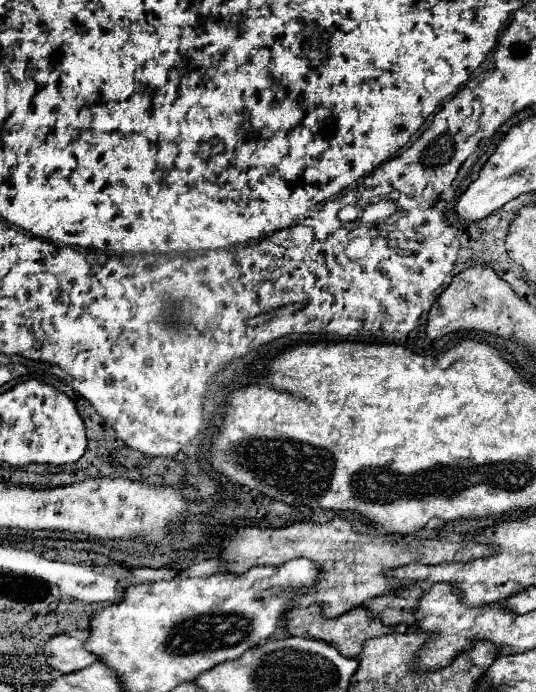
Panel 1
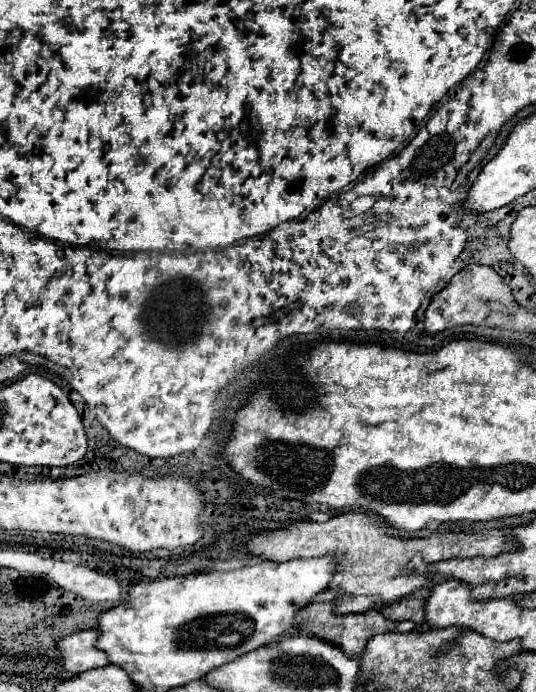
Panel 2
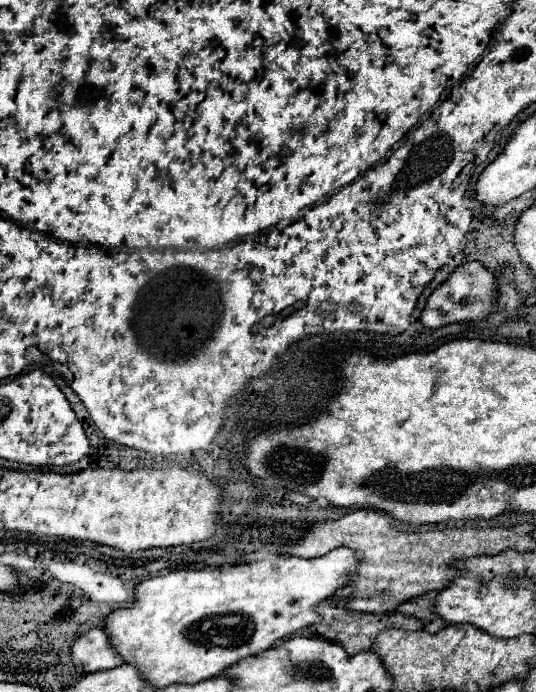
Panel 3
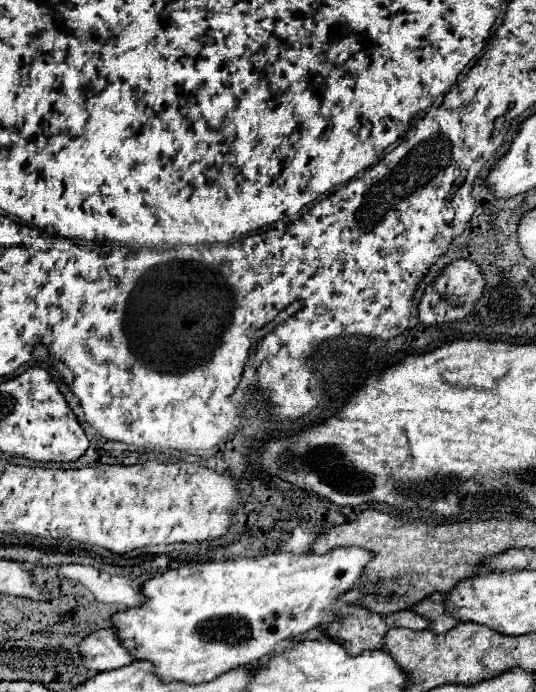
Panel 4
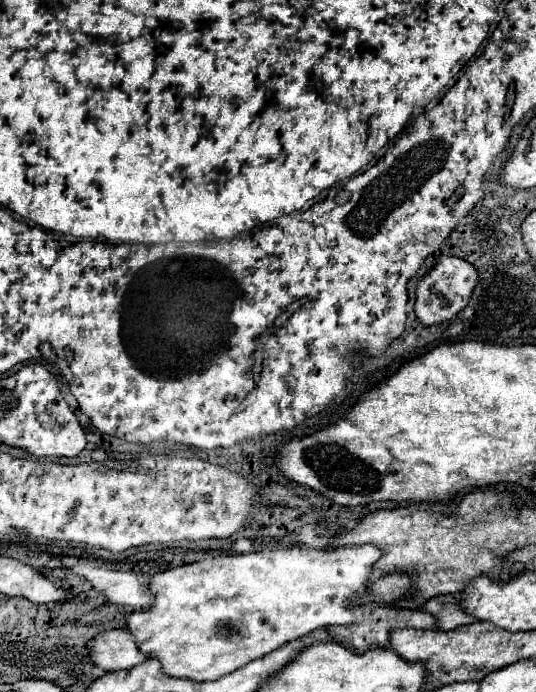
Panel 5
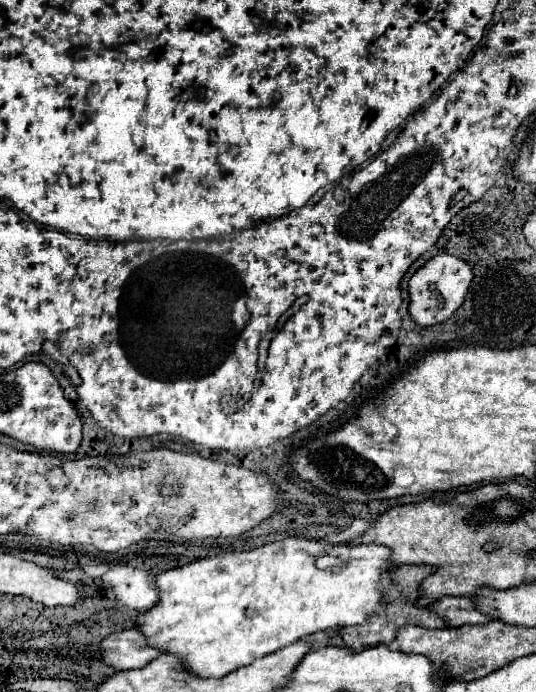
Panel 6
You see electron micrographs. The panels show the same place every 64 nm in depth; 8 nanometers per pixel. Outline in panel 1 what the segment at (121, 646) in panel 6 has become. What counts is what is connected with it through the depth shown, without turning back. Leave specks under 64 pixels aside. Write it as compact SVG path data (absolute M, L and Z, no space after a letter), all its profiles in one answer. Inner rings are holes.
M88 630L64 632L46 640L40 650L46 654L46 662L50 668L70 674L98 662L96 656L84 648L86 638L88 638Z

